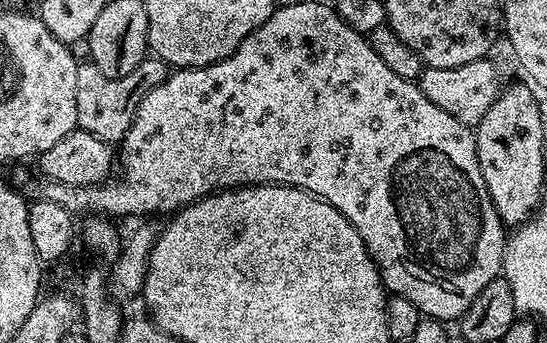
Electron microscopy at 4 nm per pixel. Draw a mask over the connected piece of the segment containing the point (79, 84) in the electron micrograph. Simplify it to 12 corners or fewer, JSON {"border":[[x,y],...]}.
{"border":[[147,58],[124,78],[76,70],[78,128],[117,145],[168,66]]}

